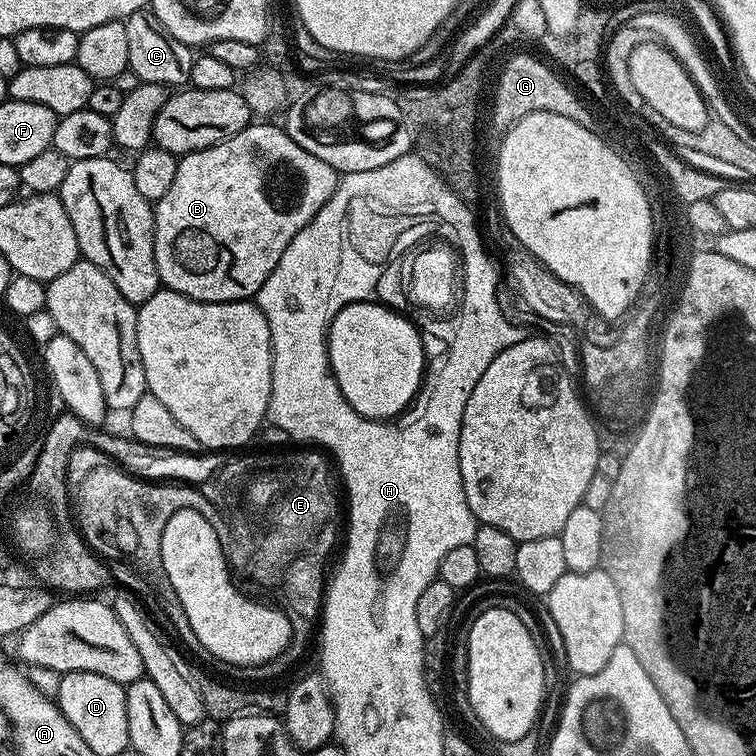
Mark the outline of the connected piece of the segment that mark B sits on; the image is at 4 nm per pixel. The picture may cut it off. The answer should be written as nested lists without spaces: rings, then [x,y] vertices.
[[[253,122],[247,128],[243,128],[238,134],[234,134],[228,140],[218,142],[206,150],[197,152],[188,152],[186,155],[179,157],[178,170],[174,173],[174,183],[170,185],[170,190],[162,199],[155,201],[154,215],[156,225],[154,226],[154,262],[158,266],[160,283],[167,291],[177,292],[183,296],[189,296],[192,300],[201,300],[207,304],[225,304],[231,300],[251,301],[262,290],[262,282],[270,278],[274,266],[278,266],[278,258],[282,258],[282,253],[286,251],[286,246],[326,206],[326,202],[334,194],[338,183],[338,173],[336,169],[330,167],[322,158],[314,158],[294,138],[288,136],[283,127],[275,128],[272,122]]]

